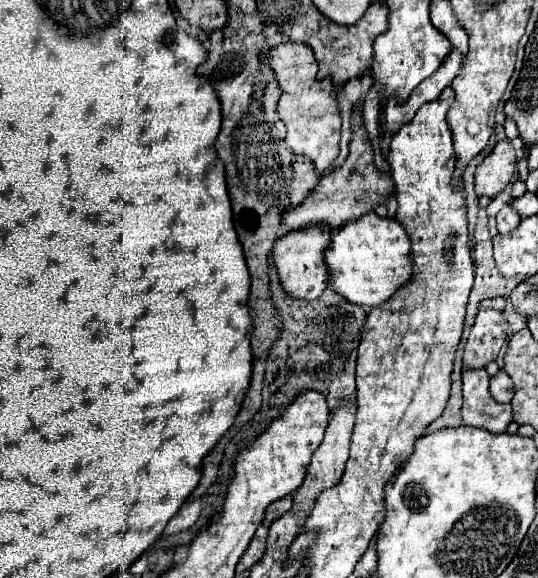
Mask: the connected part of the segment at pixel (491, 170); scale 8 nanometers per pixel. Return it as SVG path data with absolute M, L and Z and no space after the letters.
M500 140L494 150L476 166L476 194L496 196L514 178L516 152L510 140Z

